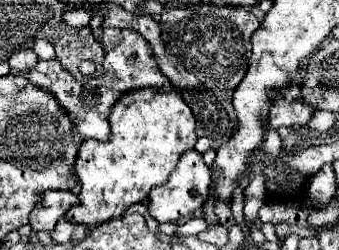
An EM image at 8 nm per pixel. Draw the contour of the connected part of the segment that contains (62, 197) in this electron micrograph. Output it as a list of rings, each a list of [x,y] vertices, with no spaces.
[[[46,191],[42,195],[42,207],[34,207],[30,213],[30,227],[34,231],[52,231],[72,205],[78,205],[78,197],[72,191]]]

